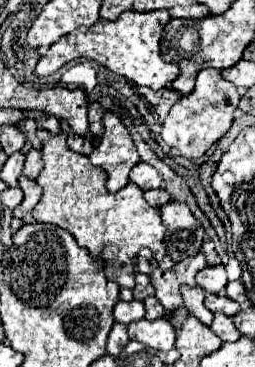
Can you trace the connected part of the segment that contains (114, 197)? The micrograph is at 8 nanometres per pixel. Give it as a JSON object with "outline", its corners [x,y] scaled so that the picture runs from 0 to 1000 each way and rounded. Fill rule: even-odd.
{"outline":[[[153,351],[145,373],[169,390],[161,411],[176,455],[145,482],[145,499],[169,510],[169,537],[129,569],[137,602],[271,629],[365,700],[404,700],[404,738],[427,766],[522,787],[522,706],[545,678],[584,673],[600,689],[624,689],[624,700],[647,695],[639,646],[655,619],[639,613],[624,575],[561,542],[561,520],[529,499],[490,504],[490,515],[467,515],[459,526],[420,526],[404,460],[365,455],[349,428],[278,411],[255,390],[255,362],[200,368],[192,357]],[[451,689],[459,711],[443,711]]]}

